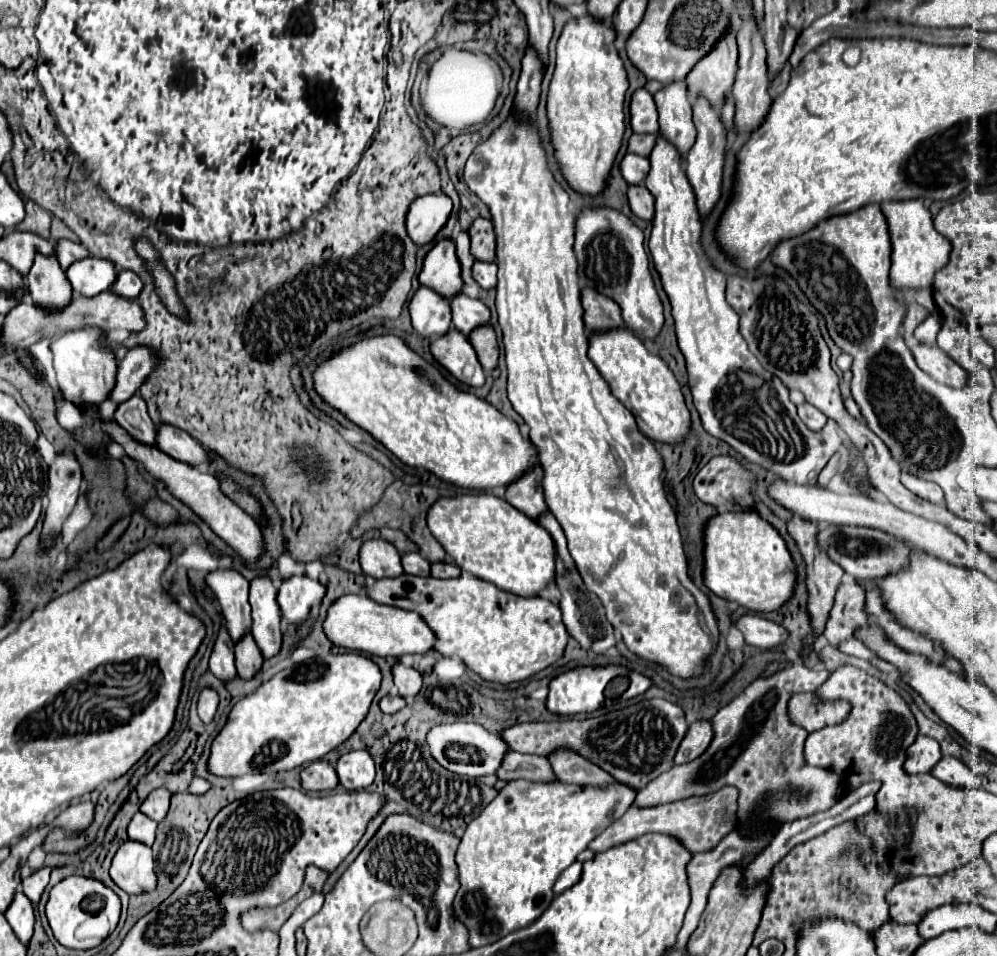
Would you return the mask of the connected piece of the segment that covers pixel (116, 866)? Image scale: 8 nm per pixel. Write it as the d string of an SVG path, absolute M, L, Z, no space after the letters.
M124 842L112 860L110 876L130 896L154 892L156 872L152 850L142 842Z

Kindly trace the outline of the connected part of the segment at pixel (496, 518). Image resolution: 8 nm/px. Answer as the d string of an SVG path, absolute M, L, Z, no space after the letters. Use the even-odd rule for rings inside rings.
M494 494L442 498L428 512L428 528L462 570L492 582L504 592L524 598L540 596L556 578L556 544L552 536L538 522Z

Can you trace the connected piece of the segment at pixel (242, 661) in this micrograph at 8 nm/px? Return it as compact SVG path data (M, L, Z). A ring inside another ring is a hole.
M246 634L236 644L236 668L238 668L238 676L242 680L252 680L260 672L262 662L264 662L264 658L262 658L256 642L252 640L250 634Z

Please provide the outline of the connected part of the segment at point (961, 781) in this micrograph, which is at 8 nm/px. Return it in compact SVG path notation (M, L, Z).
M942 756L942 760L932 768L932 774L940 782L946 782L948 786L954 786L954 788L966 788L968 784L978 784L978 778L968 768L968 764L964 764L954 756Z

